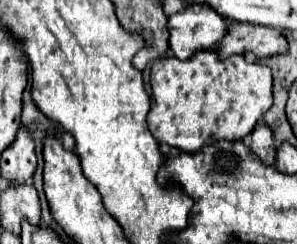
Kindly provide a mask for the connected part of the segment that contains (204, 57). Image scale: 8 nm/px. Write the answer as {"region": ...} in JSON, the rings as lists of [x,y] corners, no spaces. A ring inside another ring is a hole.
{"region":[[[198,50],[188,60],[176,60],[174,56],[156,60],[152,64],[150,84],[154,104],[148,112],[147,125],[158,142],[166,142],[184,152],[196,152],[208,140],[242,140],[252,132],[250,150],[264,164],[274,164],[274,132],[268,124],[258,124],[272,106],[272,72],[268,66],[248,62],[244,56],[222,60],[216,50]]]}

